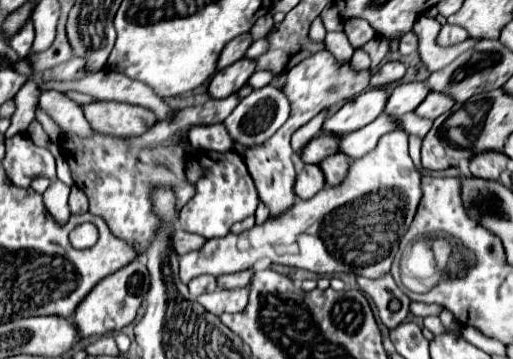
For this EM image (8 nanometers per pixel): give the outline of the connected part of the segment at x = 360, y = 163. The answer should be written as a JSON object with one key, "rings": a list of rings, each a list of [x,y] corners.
{"rings":[[[389,131],[379,139],[379,145],[373,149],[373,153],[363,155],[361,159],[355,159],[349,167],[349,173],[343,183],[337,187],[323,187],[315,197],[307,201],[297,201],[293,207],[283,211],[277,217],[269,217],[259,227],[251,227],[239,235],[225,235],[221,239],[209,239],[205,245],[197,251],[191,251],[187,255],[179,257],[181,265],[181,281],[189,283],[193,277],[199,275],[225,275],[225,273],[237,273],[251,269],[259,259],[267,257],[271,263],[307,269],[321,275],[331,273],[353,273],[363,275],[369,279],[379,279],[389,273],[393,257],[399,249],[399,239],[409,229],[419,201],[423,197],[421,191],[421,173],[417,171],[415,163],[409,157],[407,149],[407,133],[405,131]]]}

